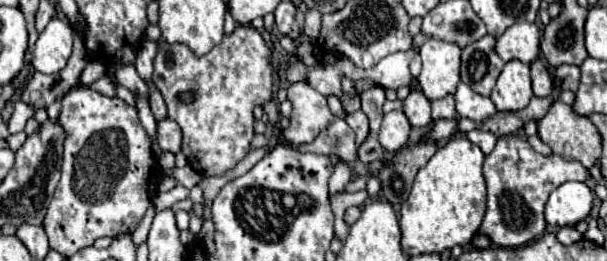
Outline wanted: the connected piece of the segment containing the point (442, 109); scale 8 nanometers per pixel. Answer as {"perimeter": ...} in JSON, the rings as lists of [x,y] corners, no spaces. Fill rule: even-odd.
{"perimeter":[[[449,94],[449,96],[441,98],[441,100],[433,100],[433,102],[431,102],[431,108],[433,108],[433,120],[439,120],[439,118],[455,120],[459,114],[457,114],[453,102],[455,102],[455,96],[453,96],[453,94]]]}

